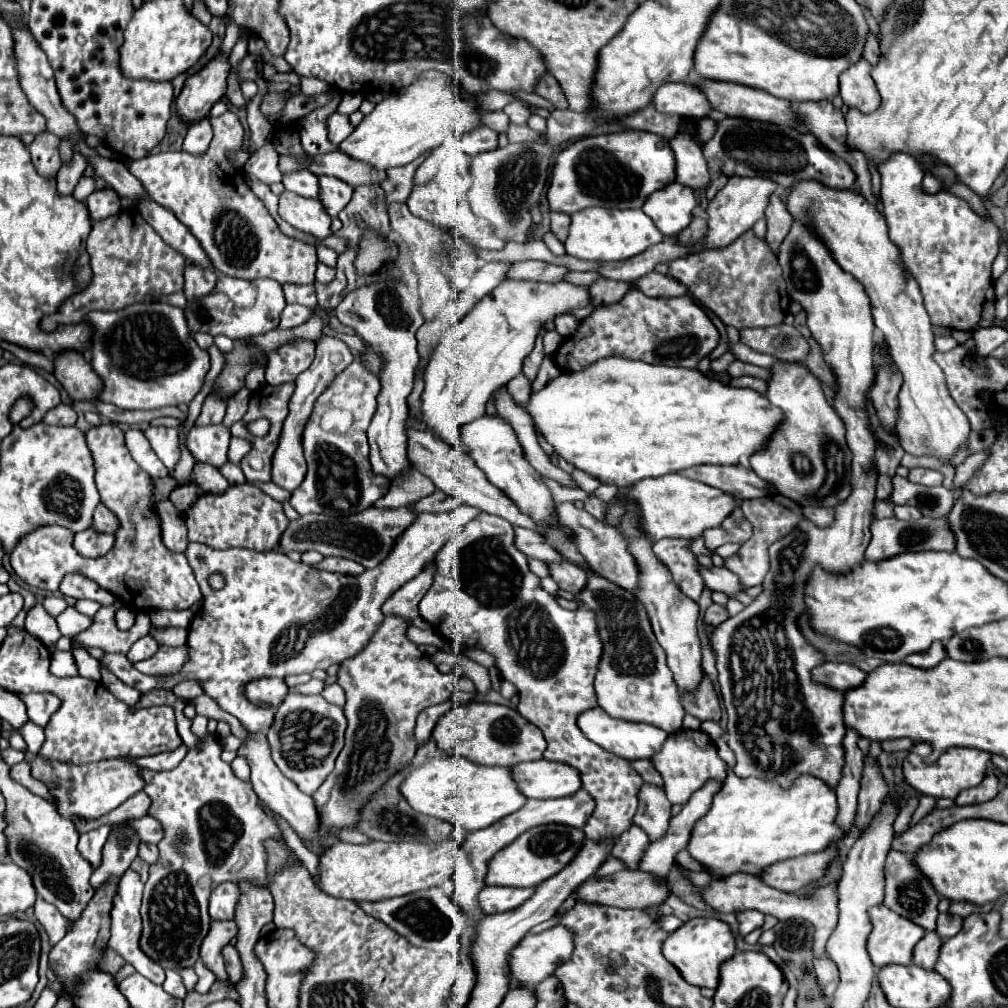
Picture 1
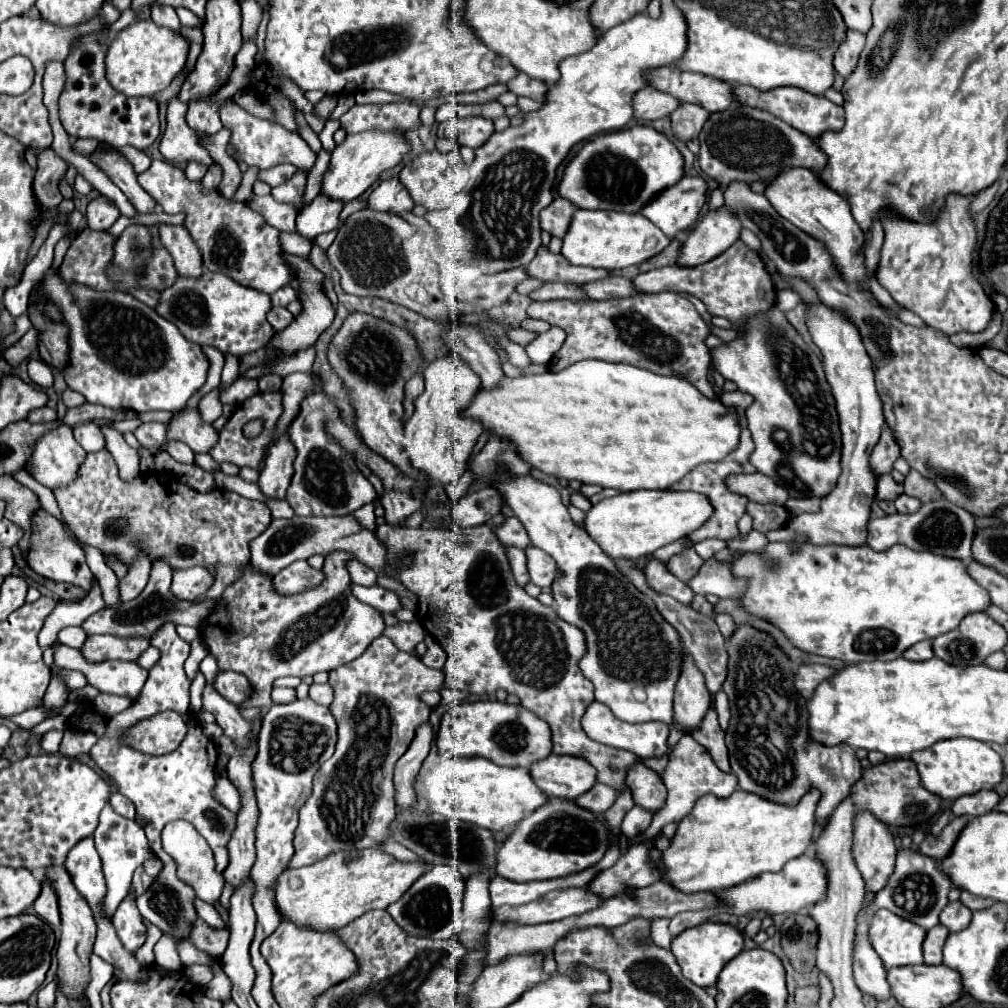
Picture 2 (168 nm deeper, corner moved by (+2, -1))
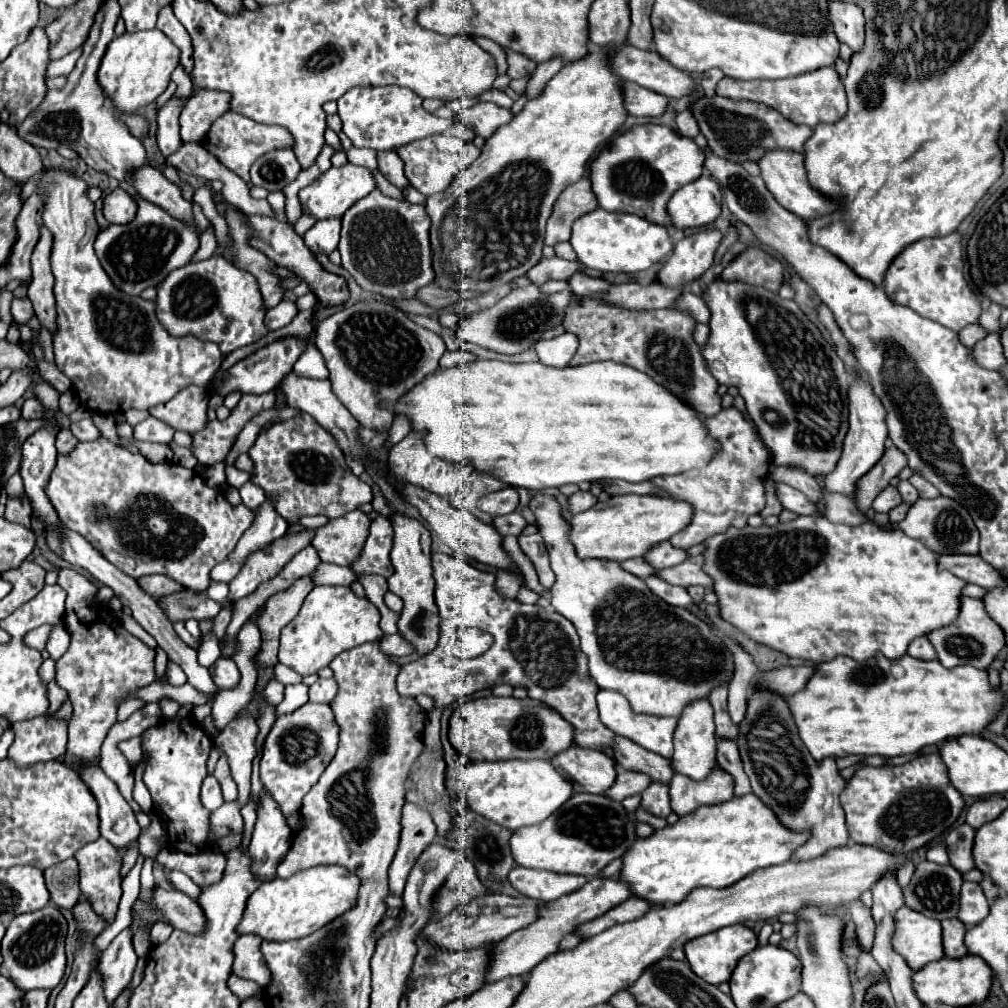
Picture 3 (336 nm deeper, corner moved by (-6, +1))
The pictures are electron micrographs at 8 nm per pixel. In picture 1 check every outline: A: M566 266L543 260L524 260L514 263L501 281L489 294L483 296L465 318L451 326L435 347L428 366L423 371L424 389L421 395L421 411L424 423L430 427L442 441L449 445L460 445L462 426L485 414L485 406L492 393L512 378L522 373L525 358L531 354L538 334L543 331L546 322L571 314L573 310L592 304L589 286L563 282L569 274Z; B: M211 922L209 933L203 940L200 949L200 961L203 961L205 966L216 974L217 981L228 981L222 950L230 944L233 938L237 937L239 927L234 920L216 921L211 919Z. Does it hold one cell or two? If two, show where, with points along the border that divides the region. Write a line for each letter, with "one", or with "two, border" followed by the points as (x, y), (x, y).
A: two, border (506, 279), (533, 278), (547, 282), (562, 281)
B: one

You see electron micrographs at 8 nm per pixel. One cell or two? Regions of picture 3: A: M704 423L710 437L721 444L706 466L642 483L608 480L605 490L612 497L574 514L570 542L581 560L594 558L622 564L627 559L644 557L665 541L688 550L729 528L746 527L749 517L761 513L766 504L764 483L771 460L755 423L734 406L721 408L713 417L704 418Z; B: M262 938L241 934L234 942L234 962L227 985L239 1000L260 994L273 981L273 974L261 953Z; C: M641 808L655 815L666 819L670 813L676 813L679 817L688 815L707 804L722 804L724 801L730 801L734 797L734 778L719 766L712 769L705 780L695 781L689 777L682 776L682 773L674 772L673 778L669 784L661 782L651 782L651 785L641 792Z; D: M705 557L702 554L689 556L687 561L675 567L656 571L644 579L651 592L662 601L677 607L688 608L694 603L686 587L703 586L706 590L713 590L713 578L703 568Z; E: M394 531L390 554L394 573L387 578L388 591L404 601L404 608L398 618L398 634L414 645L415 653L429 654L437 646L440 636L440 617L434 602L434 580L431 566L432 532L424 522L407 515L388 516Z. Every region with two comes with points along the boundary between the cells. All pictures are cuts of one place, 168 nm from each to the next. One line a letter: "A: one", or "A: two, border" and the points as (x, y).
A: two, border (612, 496), (621, 493), (654, 494), (691, 503), (692, 518), (668, 540)
B: two, border (232, 972), (252, 980), (260, 991)
C: two, border (668, 784), (669, 805), (672, 811)
D: two, border (656, 574), (669, 583), (685, 588)
E: one

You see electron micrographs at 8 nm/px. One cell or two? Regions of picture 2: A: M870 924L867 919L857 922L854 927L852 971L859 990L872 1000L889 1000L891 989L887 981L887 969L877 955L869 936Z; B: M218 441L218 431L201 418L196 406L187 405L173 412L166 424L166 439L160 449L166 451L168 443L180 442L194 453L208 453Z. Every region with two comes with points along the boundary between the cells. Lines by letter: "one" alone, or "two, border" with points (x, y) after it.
A: one
B: one

